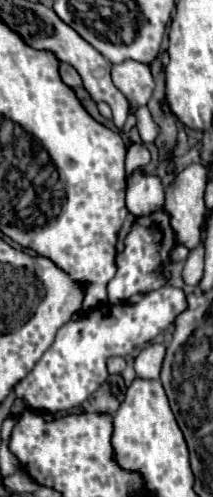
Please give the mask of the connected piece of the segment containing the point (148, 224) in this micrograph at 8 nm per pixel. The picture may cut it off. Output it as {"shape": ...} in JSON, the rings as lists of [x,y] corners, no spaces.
{"shape":[[[164,211],[152,213],[150,217],[138,217],[132,223],[132,231],[126,237],[126,249],[124,253],[118,253],[118,273],[108,285],[108,297],[110,301],[122,303],[134,293],[146,293],[152,289],[158,289],[164,285],[164,281],[156,275],[158,269],[168,265],[170,249],[174,247],[174,233],[168,225],[168,215]]]}

